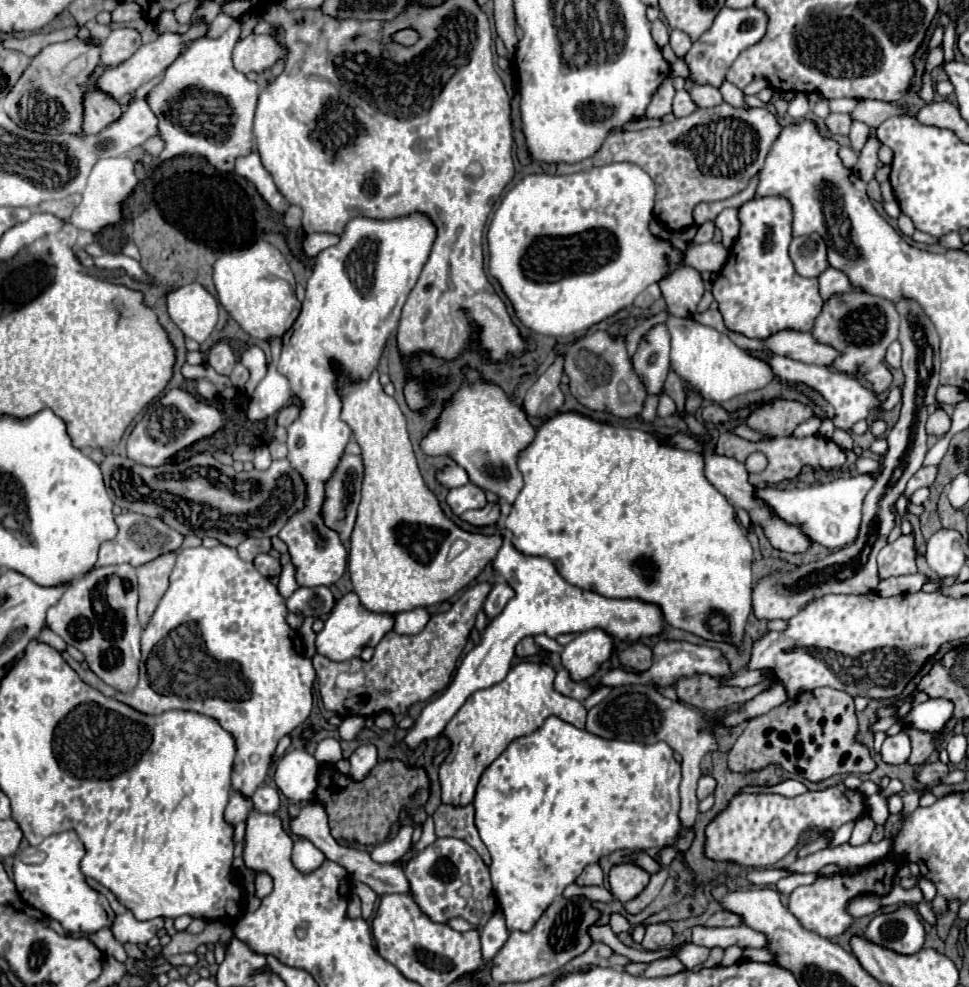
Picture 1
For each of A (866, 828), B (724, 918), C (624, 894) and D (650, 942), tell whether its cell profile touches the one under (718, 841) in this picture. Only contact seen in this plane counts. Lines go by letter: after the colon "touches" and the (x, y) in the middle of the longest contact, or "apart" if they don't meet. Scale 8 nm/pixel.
A: touches (861, 817)
B: apart
C: apart
D: apart

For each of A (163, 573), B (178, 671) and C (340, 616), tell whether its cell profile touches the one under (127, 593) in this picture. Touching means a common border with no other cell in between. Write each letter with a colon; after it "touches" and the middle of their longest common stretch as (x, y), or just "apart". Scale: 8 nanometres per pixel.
A: touches (138, 600)
B: touches (138, 666)
C: apart

